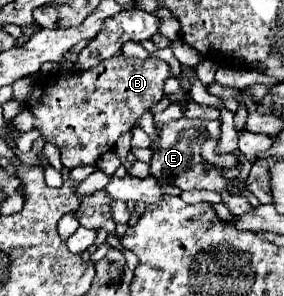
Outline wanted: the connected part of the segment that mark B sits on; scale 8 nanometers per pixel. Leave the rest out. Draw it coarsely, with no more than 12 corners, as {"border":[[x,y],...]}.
{"border":[[122,50],[40,76],[26,106],[62,164],[96,164],[162,100]]}

